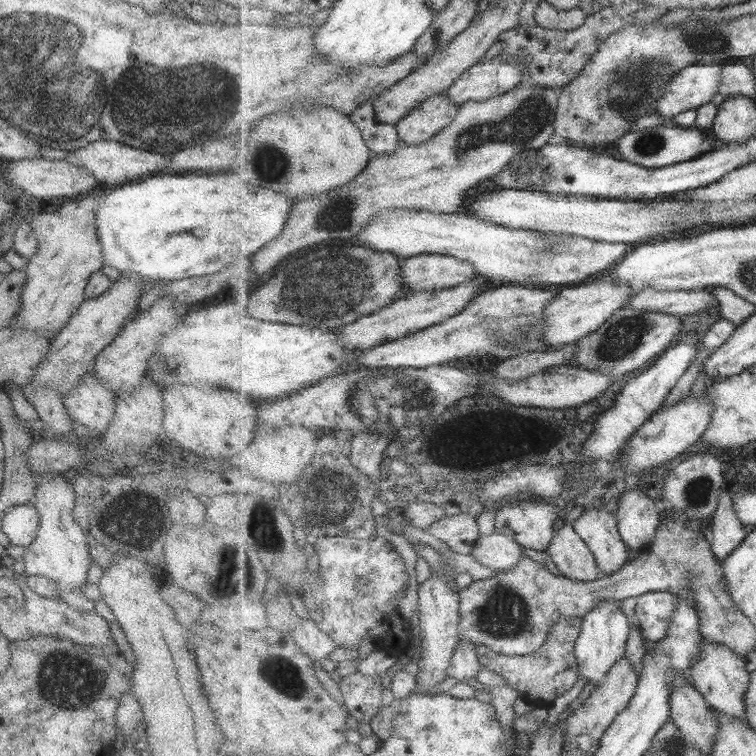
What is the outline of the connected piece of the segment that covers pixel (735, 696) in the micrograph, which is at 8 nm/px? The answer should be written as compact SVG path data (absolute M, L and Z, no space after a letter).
M705 641L700 646L700 655L697 655L696 665L692 668L692 682L713 709L729 716L739 717L748 724L744 698L749 683L752 682L752 676L750 672L747 672L745 666L747 666L745 658L737 654L731 647L726 644L707 643Z

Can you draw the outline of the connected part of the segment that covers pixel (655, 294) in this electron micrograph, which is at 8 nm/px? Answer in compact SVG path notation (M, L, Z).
M647 288L637 292L625 308L643 312L669 313L671 316L705 316L707 310L720 306L712 293L701 290L655 290Z

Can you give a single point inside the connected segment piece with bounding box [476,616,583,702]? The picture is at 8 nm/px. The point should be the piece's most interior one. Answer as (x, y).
(551, 671)

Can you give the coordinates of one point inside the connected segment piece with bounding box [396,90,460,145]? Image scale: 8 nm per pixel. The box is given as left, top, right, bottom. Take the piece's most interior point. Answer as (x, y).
(430, 118)

